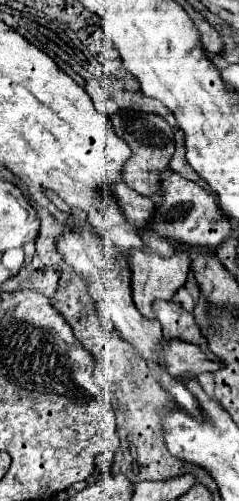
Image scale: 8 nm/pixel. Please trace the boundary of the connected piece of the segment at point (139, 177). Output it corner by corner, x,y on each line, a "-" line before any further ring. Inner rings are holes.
121,109
117,115
111,115
109,121
111,121
115,133
119,133
119,137
123,137
127,141
127,145
131,145
131,151
133,151
133,157
131,157
131,161
127,161
127,169
123,171
123,181
141,195
157,197
159,181
161,181
163,173
169,171
169,161
175,153
173,129
169,127
169,123
163,117
135,111
135,109

